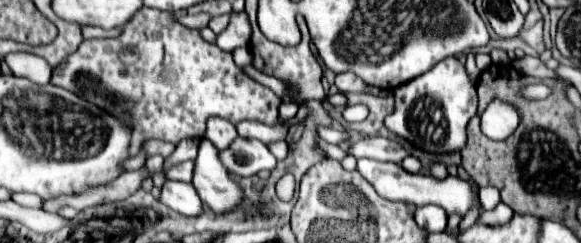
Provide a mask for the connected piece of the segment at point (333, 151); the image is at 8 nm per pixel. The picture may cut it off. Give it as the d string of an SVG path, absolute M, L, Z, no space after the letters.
M320 137L317 138L317 141L327 155L333 159L341 161L347 155L341 147L327 143Z

